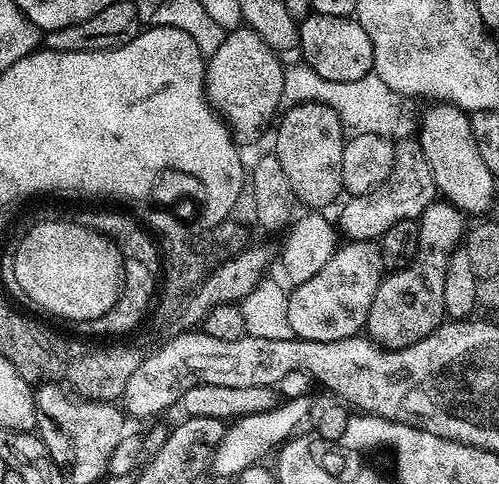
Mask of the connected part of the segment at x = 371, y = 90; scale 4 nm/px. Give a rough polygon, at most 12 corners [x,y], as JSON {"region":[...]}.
{"region":[[289,66],[287,106],[327,105],[351,134],[390,137],[399,94],[371,72],[340,83]]}

